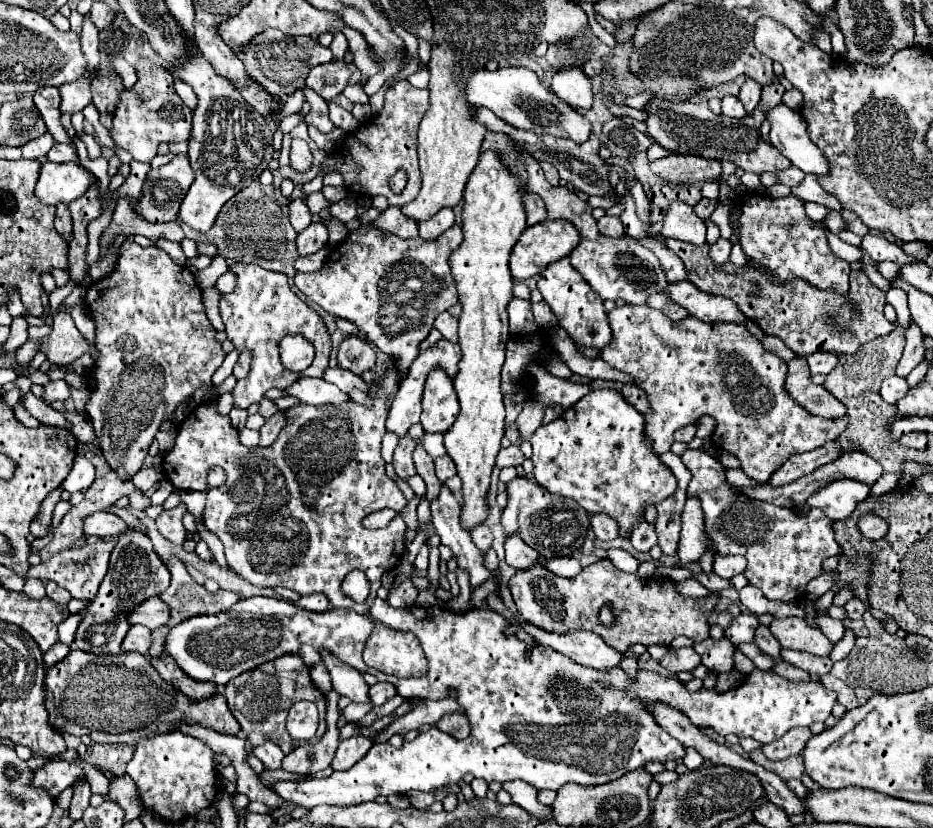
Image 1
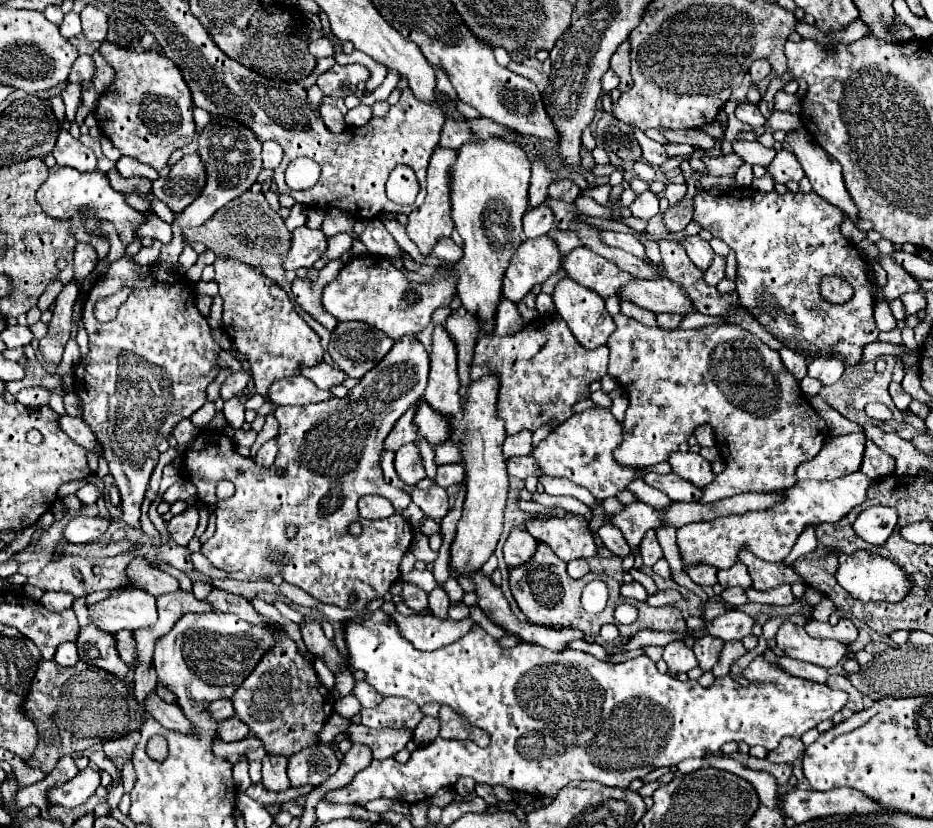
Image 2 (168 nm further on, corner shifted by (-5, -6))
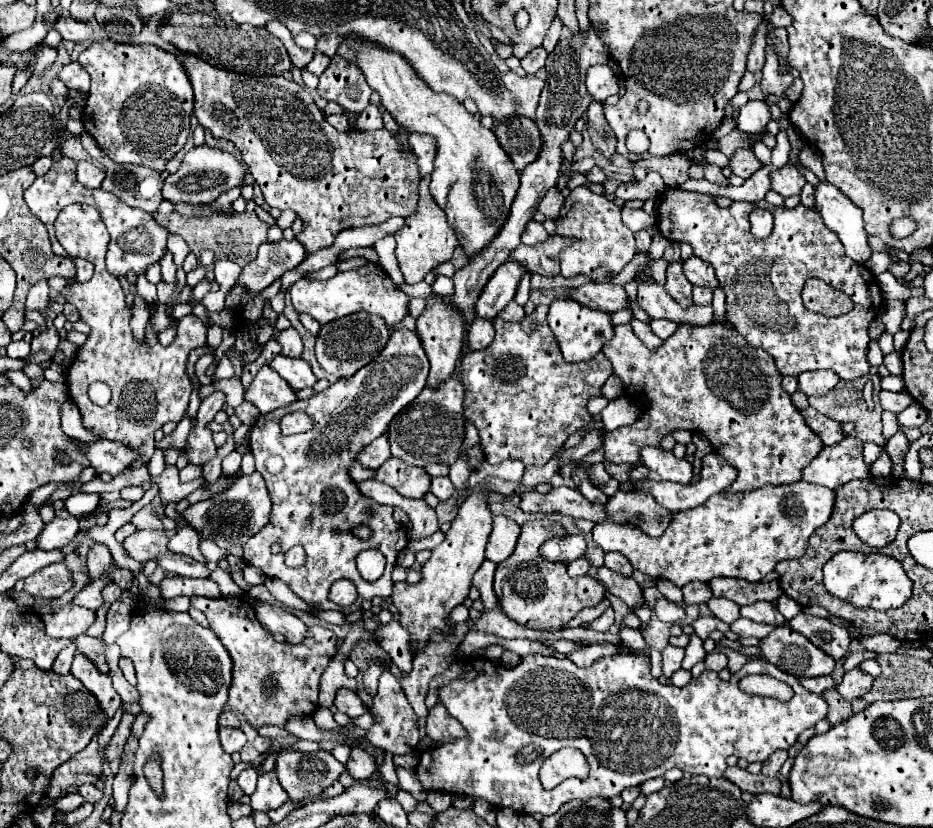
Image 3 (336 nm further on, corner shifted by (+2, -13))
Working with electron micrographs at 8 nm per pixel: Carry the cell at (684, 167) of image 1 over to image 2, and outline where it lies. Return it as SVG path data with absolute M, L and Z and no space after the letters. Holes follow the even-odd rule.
M735 153L731 155L719 155L719 157L709 157L709 155L703 155L701 161L705 163L705 169L709 175L715 175L715 177L723 177L723 175L735 175L739 165L743 163L741 157L737 157Z

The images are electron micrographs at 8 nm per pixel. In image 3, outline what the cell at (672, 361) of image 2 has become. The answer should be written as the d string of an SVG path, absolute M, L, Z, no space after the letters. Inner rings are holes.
M630 324L614 326L614 338L602 348L604 356L612 362L614 374L622 380L626 396L636 400L644 410L638 422L606 432L604 456L616 464L636 464L640 448L658 446L660 438L670 434L672 428L702 430L712 442L714 450L722 454L732 466L738 468L738 480L726 492L748 492L764 484L792 484L824 448L822 440L806 426L800 412L790 400L790 394L780 386L782 374L778 372L772 356L762 348L752 348L734 328L720 324L689 326L681 324L660 348L648 350L632 332Z

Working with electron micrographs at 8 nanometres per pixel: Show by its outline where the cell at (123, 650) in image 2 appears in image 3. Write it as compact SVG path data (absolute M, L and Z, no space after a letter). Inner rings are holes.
M78 636L76 638L76 648L80 654L84 654L88 660L92 660L92 664L96 664L96 668L100 672L108 672L106 666L106 658L104 658L104 646L98 638L90 638L90 636Z

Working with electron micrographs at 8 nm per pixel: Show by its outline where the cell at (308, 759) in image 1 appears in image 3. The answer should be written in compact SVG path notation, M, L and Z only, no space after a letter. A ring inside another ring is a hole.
M284 750L276 758L276 776L292 802L322 794L346 770L330 752Z

